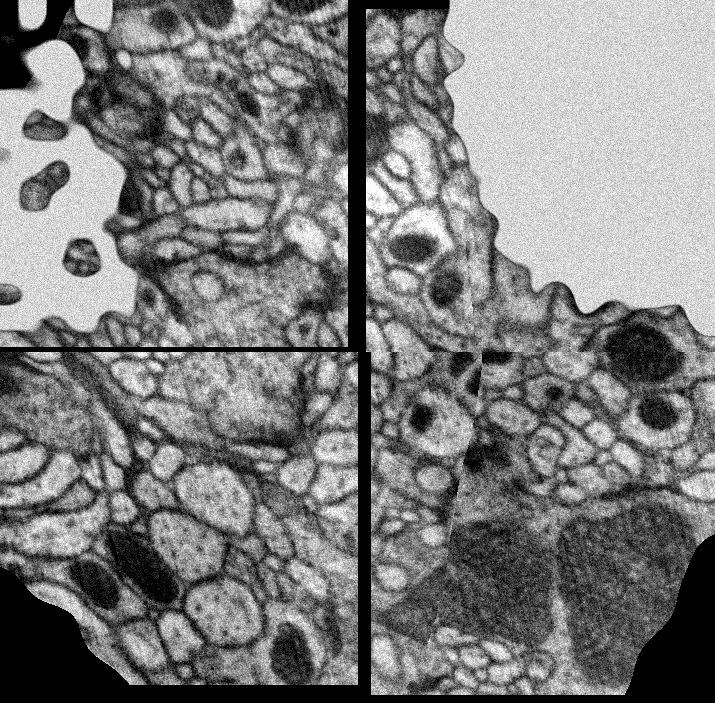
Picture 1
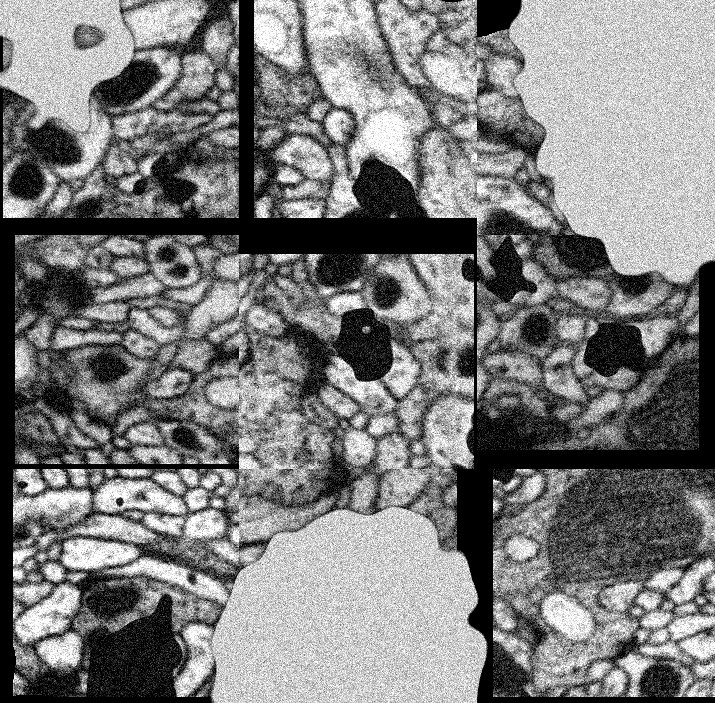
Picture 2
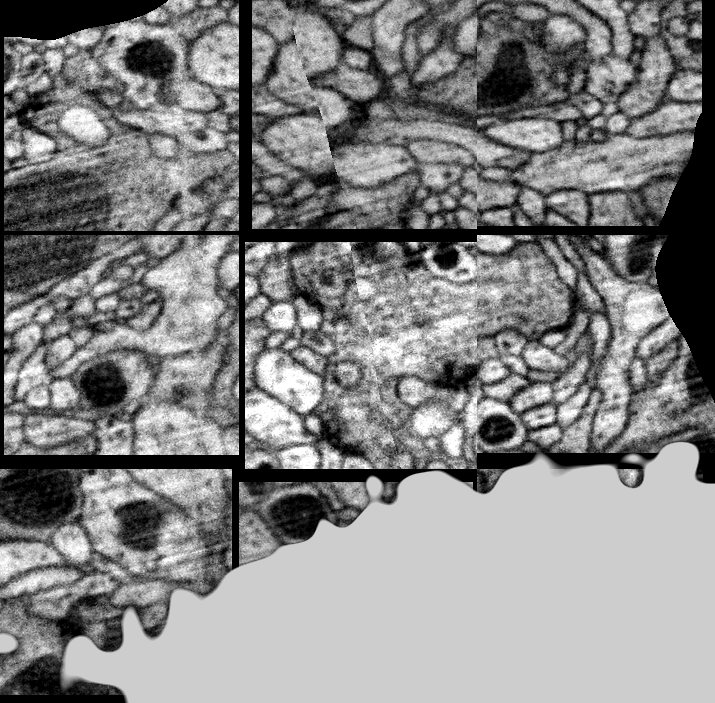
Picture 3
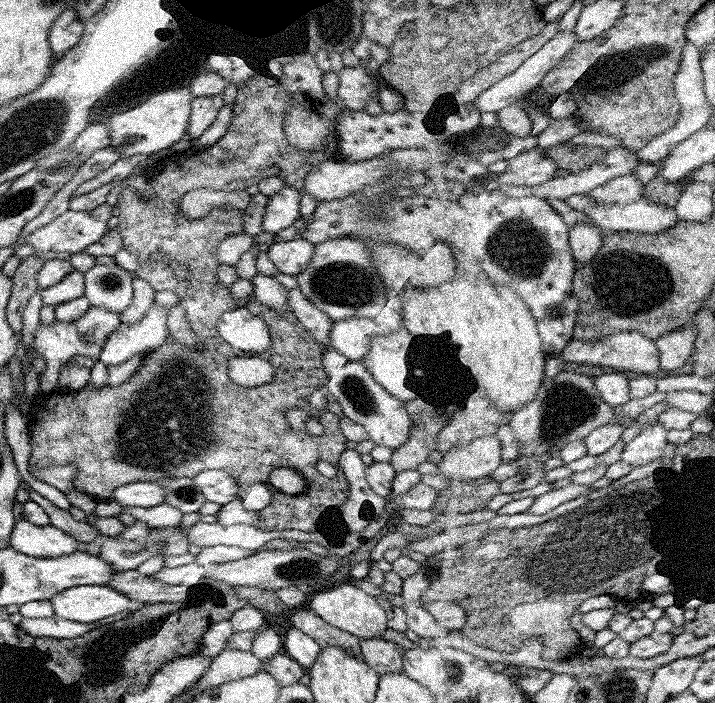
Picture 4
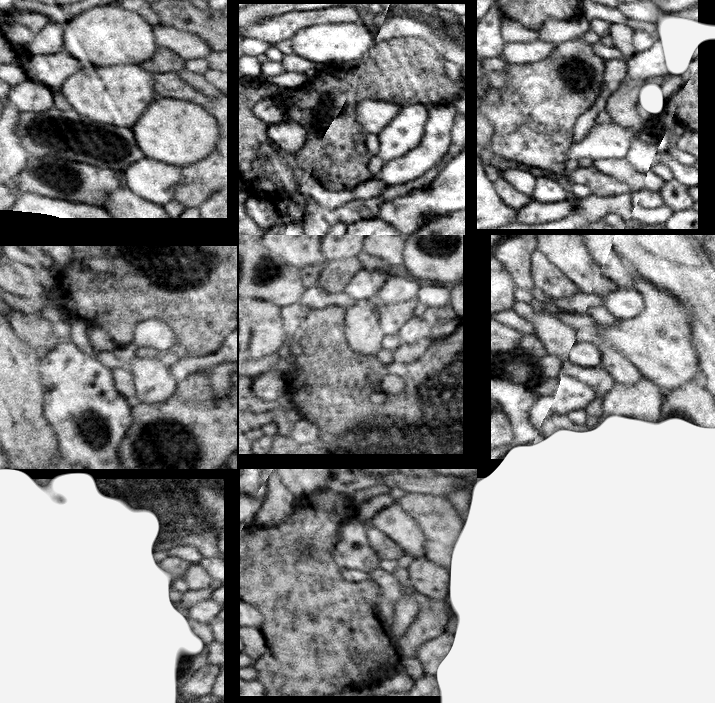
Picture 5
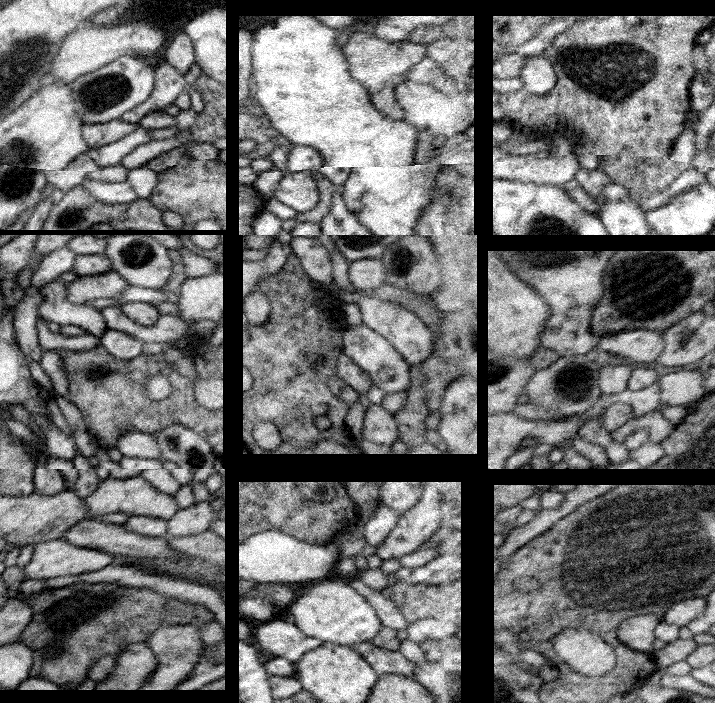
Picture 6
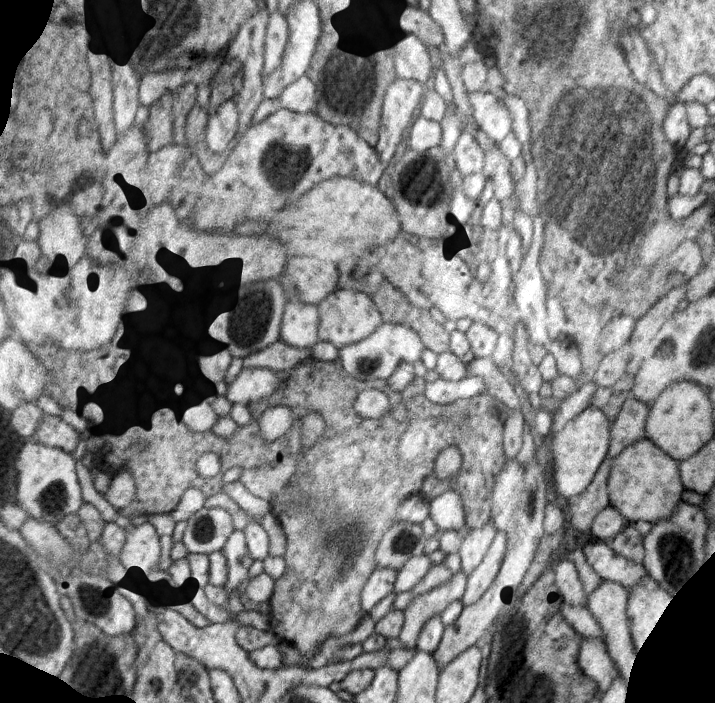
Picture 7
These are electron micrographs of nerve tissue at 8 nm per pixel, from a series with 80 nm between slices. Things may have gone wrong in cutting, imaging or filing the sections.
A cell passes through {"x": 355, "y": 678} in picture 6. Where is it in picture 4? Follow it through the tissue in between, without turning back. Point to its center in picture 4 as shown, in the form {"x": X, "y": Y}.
{"x": 341, "y": 685}

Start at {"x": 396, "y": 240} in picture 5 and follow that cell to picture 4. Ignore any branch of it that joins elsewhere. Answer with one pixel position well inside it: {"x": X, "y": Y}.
{"x": 632, "y": 353}

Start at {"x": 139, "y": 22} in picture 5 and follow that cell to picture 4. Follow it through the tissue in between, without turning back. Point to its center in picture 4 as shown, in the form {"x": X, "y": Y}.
{"x": 348, "y": 609}

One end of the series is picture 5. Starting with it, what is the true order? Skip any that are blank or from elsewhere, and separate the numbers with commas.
5, 1, 2, 6, 3, 7, 4

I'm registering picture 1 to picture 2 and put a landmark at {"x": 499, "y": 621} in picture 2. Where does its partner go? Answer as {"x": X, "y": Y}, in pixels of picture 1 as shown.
{"x": 316, "y": 616}

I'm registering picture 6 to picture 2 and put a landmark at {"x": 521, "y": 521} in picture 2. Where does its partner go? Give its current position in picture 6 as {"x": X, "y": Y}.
{"x": 530, "y": 557}

